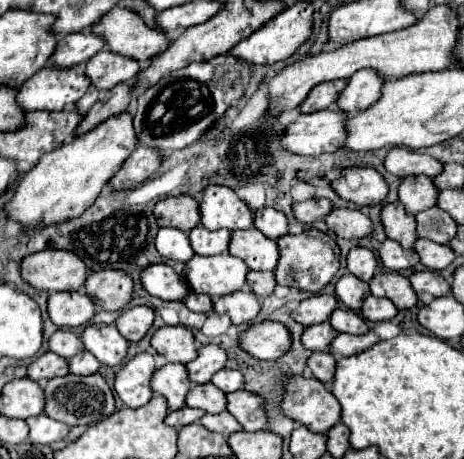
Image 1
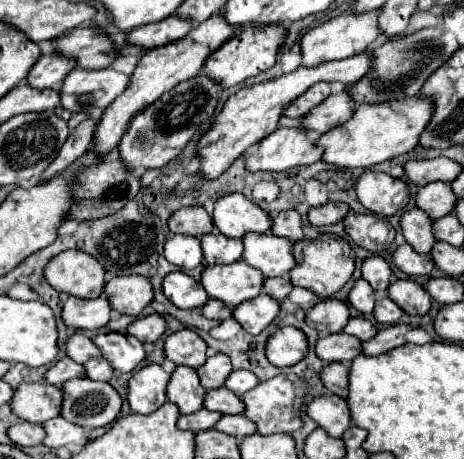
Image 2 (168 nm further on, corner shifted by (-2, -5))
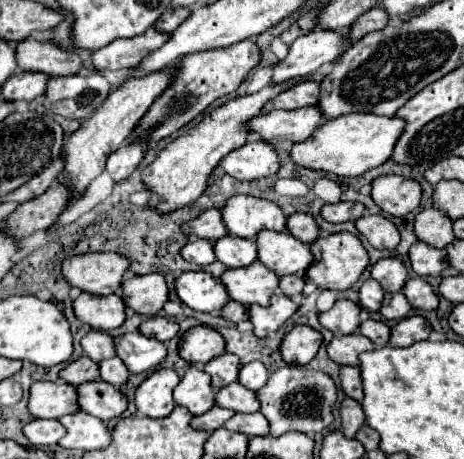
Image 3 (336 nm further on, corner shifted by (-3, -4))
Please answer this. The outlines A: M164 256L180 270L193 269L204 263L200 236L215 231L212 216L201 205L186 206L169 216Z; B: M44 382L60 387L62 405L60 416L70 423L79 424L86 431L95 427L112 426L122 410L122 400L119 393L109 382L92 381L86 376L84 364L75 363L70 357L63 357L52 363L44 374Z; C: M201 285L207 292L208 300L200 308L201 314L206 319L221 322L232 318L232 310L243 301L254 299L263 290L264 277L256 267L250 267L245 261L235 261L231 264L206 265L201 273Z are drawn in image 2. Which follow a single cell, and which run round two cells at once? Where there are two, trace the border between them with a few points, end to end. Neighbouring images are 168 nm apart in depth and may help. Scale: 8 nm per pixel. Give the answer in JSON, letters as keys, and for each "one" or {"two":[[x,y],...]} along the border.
{"A":{"two":[[169,233],[190,234],[199,238]]},"B":{"two":[[86,376],[78,376],[66,380],[60,387]]},"C":{"two":[[208,298],[220,300],[231,310]]}}

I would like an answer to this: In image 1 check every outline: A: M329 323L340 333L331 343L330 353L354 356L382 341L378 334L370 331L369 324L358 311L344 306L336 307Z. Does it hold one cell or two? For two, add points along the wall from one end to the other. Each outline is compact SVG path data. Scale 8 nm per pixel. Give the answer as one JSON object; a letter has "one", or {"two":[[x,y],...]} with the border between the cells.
{"A":{"two":[[369,331],[362,334],[340,333]]}}

